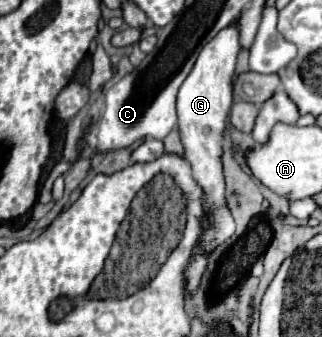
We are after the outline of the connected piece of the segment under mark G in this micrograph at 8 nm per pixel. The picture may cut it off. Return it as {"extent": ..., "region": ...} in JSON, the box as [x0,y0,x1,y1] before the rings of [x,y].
{"extent":[178,20,240,292],"region":[[[238,20],[232,22],[230,26],[222,28],[208,44],[202,46],[194,68],[186,76],[186,80],[180,86],[178,92],[178,130],[180,138],[184,144],[184,156],[192,166],[194,178],[204,190],[206,204],[214,216],[214,226],[210,226],[204,234],[202,240],[190,260],[190,266],[186,270],[186,288],[188,292],[194,292],[198,286],[198,280],[202,278],[202,268],[206,268],[206,256],[202,254],[204,250],[214,248],[214,244],[220,244],[222,240],[230,238],[234,234],[234,220],[230,212],[226,210],[224,194],[224,172],[222,172],[222,138],[224,138],[224,128],[226,128],[226,116],[230,112],[232,104],[232,76],[234,76],[234,66],[236,58],[240,52],[240,40],[238,40]]]}

